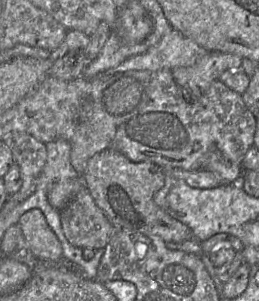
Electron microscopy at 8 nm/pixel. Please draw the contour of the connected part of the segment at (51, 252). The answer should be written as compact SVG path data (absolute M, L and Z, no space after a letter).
M33 208L24 213L18 223L32 253L40 260L59 261L63 257L62 245L47 223L43 212Z

